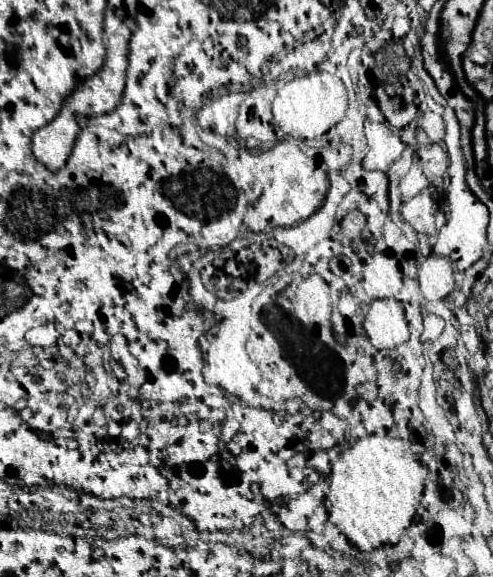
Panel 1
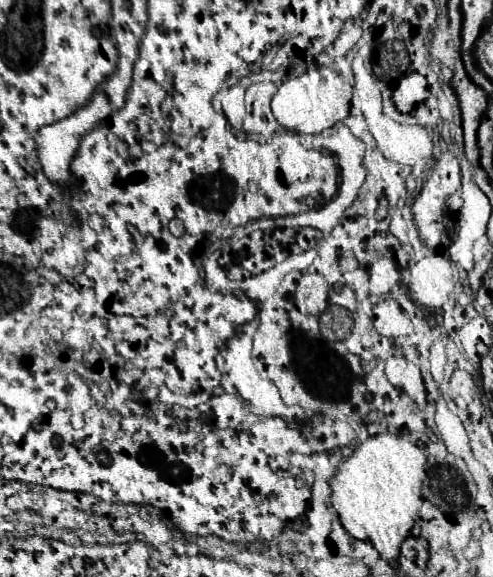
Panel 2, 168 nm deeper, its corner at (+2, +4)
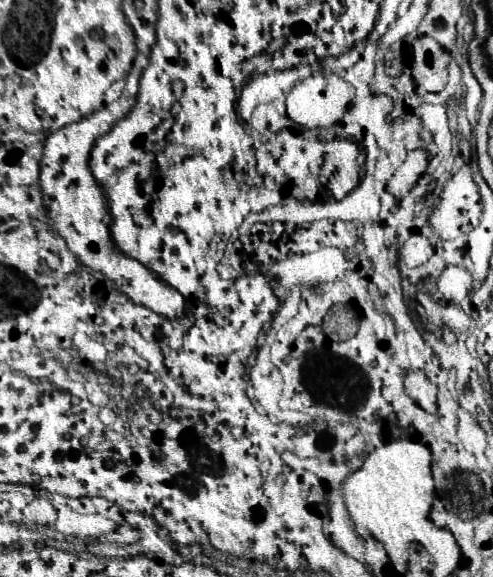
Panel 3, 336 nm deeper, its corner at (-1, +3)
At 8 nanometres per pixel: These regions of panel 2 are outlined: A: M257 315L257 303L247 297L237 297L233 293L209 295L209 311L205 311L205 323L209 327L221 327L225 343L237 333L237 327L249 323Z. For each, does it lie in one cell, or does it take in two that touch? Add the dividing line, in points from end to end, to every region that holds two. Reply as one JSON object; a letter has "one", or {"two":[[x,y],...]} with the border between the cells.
{"A":"one"}

